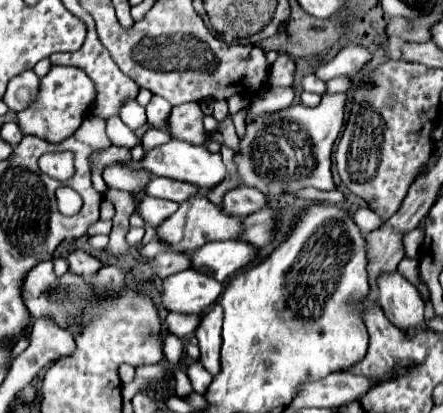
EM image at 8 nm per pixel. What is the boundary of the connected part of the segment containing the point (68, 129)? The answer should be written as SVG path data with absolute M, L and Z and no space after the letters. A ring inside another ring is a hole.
M53 66L45 78L41 78L41 90L35 104L31 104L27 110L17 112L19 126L23 134L35 134L51 144L61 144L83 122L83 114L89 110L91 100L95 98L95 86L87 78L87 74L79 72L77 68L65 68L65 66Z

